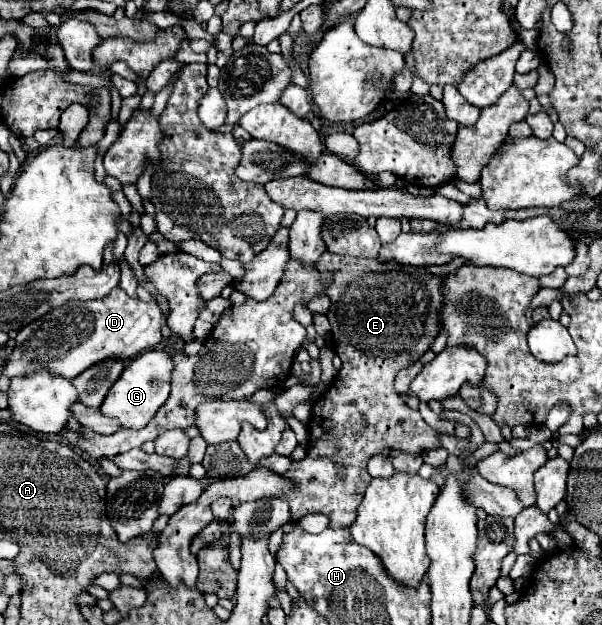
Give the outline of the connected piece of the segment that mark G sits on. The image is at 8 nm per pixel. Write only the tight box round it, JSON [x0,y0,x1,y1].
[101,350,173,428]

